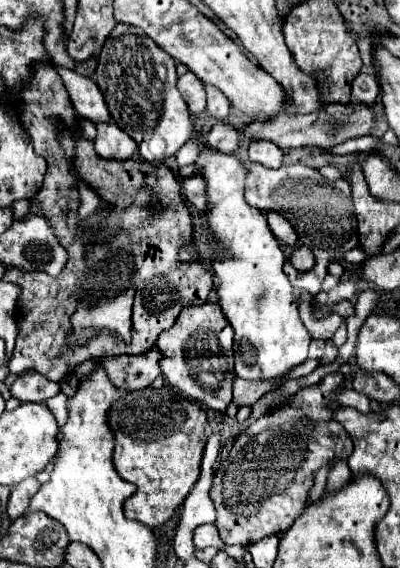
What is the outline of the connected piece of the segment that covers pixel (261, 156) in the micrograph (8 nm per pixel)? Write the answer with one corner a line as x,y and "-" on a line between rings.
255,139
249,143
249,159
253,163
261,163
265,167
281,167
281,159
283,159
283,151
271,143
271,141
263,141
263,139

